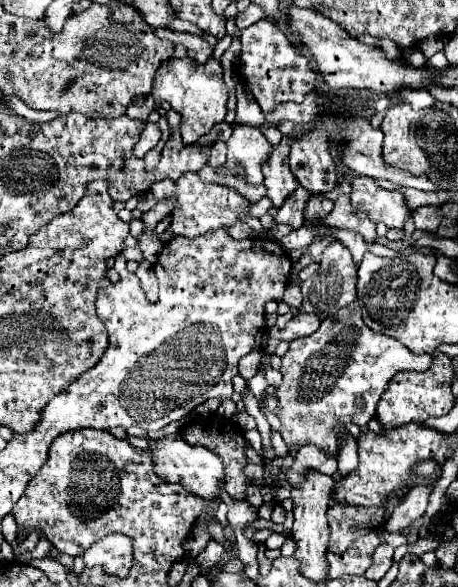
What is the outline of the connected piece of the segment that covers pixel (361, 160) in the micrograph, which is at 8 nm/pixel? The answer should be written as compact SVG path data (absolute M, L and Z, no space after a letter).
M348 118L344 122L346 148L344 148L344 154L342 154L342 162L358 174L372 176L372 178L386 178L386 180L400 184L400 186L410 186L410 188L418 188L418 190L426 190L426 192L432 192L432 190L438 188L426 174L414 176L408 170L398 170L398 168L386 166L386 162L382 162L382 140L380 138L382 138L382 132L372 128L366 118Z

